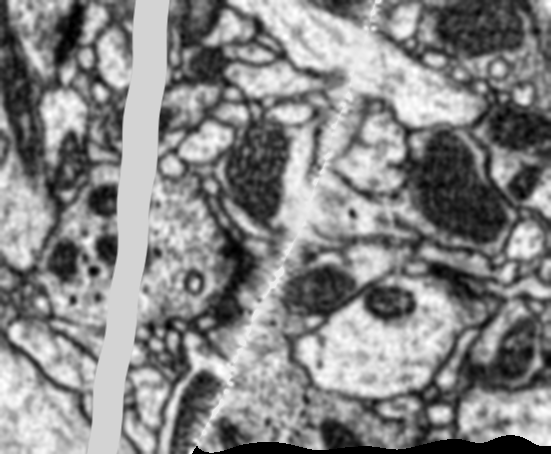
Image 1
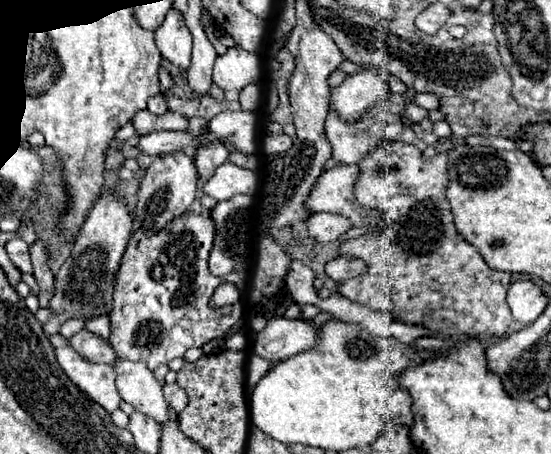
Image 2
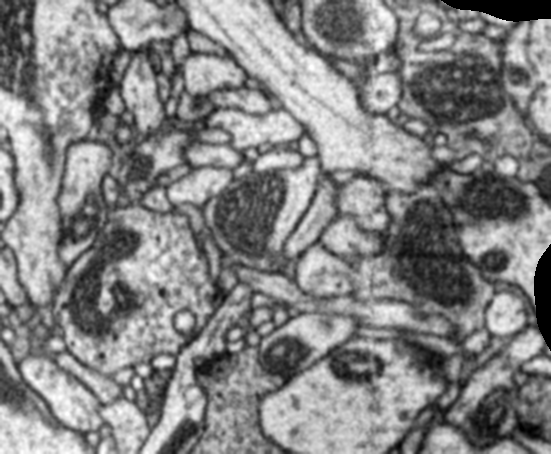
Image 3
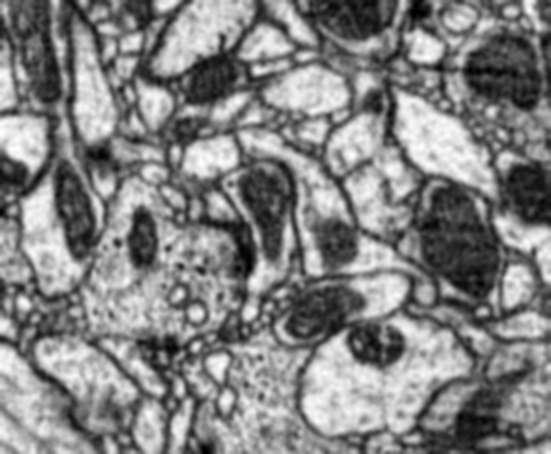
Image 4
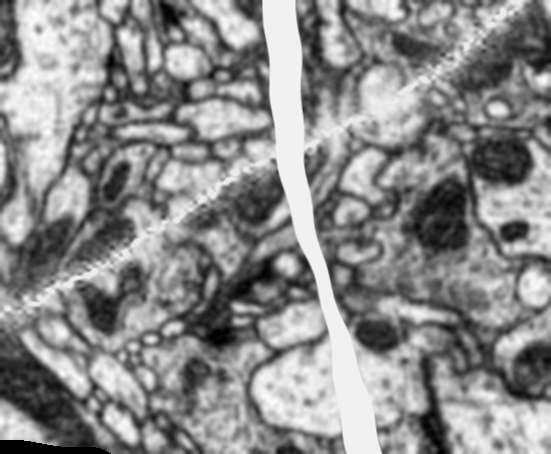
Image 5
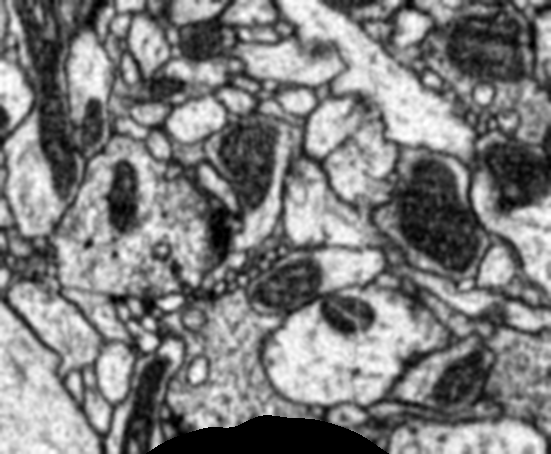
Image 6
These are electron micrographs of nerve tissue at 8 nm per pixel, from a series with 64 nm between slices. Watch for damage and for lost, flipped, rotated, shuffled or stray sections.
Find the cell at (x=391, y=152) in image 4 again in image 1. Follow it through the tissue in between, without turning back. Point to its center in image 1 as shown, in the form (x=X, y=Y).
(x=380, y=130)

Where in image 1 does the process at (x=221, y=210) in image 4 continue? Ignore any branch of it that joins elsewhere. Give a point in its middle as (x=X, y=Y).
(x=241, y=217)

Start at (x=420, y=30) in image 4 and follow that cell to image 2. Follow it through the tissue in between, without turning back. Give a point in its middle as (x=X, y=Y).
(x=363, y=91)

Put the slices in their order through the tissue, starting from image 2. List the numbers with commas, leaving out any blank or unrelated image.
2, 5, 3, 1, 6, 4

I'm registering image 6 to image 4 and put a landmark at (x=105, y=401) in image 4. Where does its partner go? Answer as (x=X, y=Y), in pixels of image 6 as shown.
(x=77, y=352)

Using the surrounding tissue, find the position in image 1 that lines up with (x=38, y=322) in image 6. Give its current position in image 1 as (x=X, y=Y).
(x=43, y=358)

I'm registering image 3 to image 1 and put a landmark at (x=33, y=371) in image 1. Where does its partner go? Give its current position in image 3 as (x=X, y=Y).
(x=43, y=409)

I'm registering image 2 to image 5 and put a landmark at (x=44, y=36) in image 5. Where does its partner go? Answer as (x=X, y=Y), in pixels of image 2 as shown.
(x=84, y=45)

